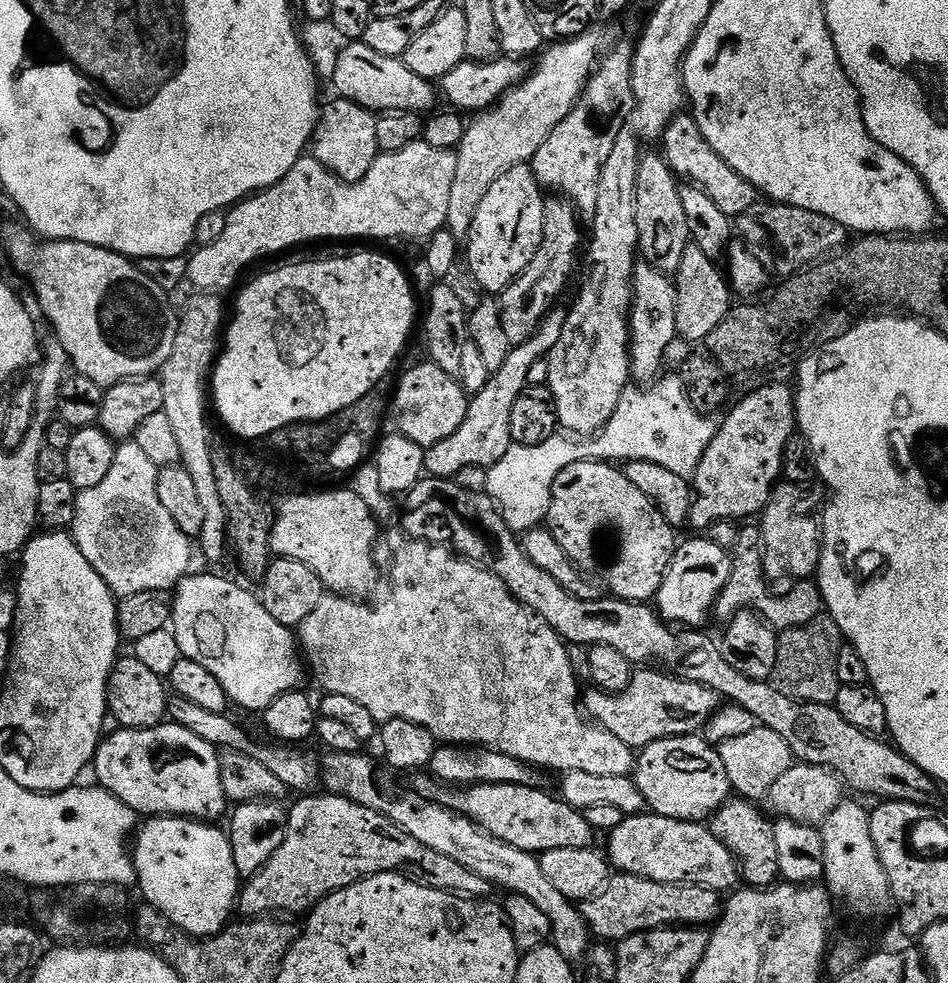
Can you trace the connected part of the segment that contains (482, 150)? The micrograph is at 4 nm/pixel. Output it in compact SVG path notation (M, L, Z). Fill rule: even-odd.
M587 30L571 39L553 43L552 49L549 47L539 57L540 65L525 76L522 83L511 88L491 108L479 113L473 119L476 121L468 124L459 148L455 149L458 170L454 170L450 206L446 213L446 228L454 239L467 241L474 226L474 214L478 214L486 190L490 190L502 174L531 162L534 154L538 154L538 146L550 138L550 130L554 130L554 126L558 126L558 122L580 103L580 95L598 63L598 53L605 47L603 38L594 31Z

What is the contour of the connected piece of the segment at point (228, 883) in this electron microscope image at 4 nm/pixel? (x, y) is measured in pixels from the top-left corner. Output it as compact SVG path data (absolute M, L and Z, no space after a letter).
M161 816L148 818L139 825L131 849L132 861L136 864L136 884L143 899L154 906L174 926L178 926L193 938L216 936L229 927L238 904L242 887L242 873L234 862L234 850L228 841L227 831L212 822L190 820L182 816Z

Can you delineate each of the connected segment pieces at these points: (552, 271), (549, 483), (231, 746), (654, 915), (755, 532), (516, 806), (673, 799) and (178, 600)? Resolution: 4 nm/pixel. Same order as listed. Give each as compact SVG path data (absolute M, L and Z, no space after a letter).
M548 198L545 199L544 202L544 225L542 226L542 242L538 246L538 250L534 254L534 258L528 263L526 266L526 270L521 272L519 276L517 276L516 281L513 284L508 285L507 288L504 289L503 292L499 293L498 303L500 305L500 313L502 314L502 330L506 330L506 338L510 338L510 342L515 346L517 344L521 344L522 342L526 342L536 331L537 328L540 327L540 321L544 319L544 315L550 311L553 307L554 302L552 300L556 300L560 295L564 292L564 287L568 284L568 279L572 276L572 271L576 268L576 251L581 251L582 248L582 240L580 244L580 224L581 221L578 219L578 213L573 207L571 203L567 199L564 198Z
M675 375L666 376L644 387L629 386L625 388L610 422L606 422L606 426L601 432L587 438L569 438L567 435L557 434L546 438L546 442L538 442L538 446L513 444L510 450L506 450L504 457L498 458L494 467L488 469L487 495L498 509L509 530L523 534L531 528L541 527L548 518L554 478L558 478L558 474L562 470L566 470L566 466L579 460L602 460L605 462L645 460L646 462L658 462L658 466L666 466L666 470L679 476L692 477L698 470L698 462L702 462L702 454L706 454L706 446L710 446L710 442L716 436L718 424L711 415L694 410L694 406L690 406L683 391L678 390L678 380Z
M173 695L168 701L167 719L173 724L190 730L190 734L198 734L202 742L210 742L210 746L224 752L241 752L254 757L258 762L262 762L262 766L266 766L266 770L270 770L270 774L276 775L278 782L282 782L285 789L292 791L293 788L296 794L312 794L317 791L322 780L322 764L319 759L315 760L312 756L294 752L292 750L295 749L286 746L271 748L268 744L255 744L248 737L247 730L230 717L231 715L228 714L213 714L211 710L206 710L203 706L198 706L195 702L189 702L178 695Z
M621 872L613 875L601 892L583 901L582 911L593 937L604 942L619 942L656 928L715 925L722 915L722 896L697 884L654 882Z
M759 527L740 528L738 542L733 546L730 553L732 557L732 569L729 581L717 597L714 607L714 616L721 622L727 622L741 610L755 610L763 616L773 628L783 630L785 628L797 628L814 622L825 611L824 599L820 593L819 583L815 579L795 581L785 596L768 596L769 581L764 575L762 563L762 541Z
M428 774L417 775L415 780L414 792L417 796L466 817L494 839L500 839L518 850L539 854L563 848L593 847L594 829L590 822L586 822L584 813L570 807L559 795L552 793L551 796L551 791L533 788L531 783L473 784L453 790L451 787L441 786Z
M700 734L675 736L645 746L635 757L634 779L645 805L655 815L675 820L707 821L733 795L719 751Z
M191 573L174 590L172 629L181 655L198 662L218 679L229 701L246 710L263 712L280 696L301 687L306 670L295 633L274 620L259 597L240 585L212 574Z

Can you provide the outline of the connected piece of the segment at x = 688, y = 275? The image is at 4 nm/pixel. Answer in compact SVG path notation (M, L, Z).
M689 242L682 253L678 270L674 274L676 285L676 333L682 339L690 342L703 343L722 318L732 307L732 291L725 275L715 265L715 259L698 249L698 246Z

